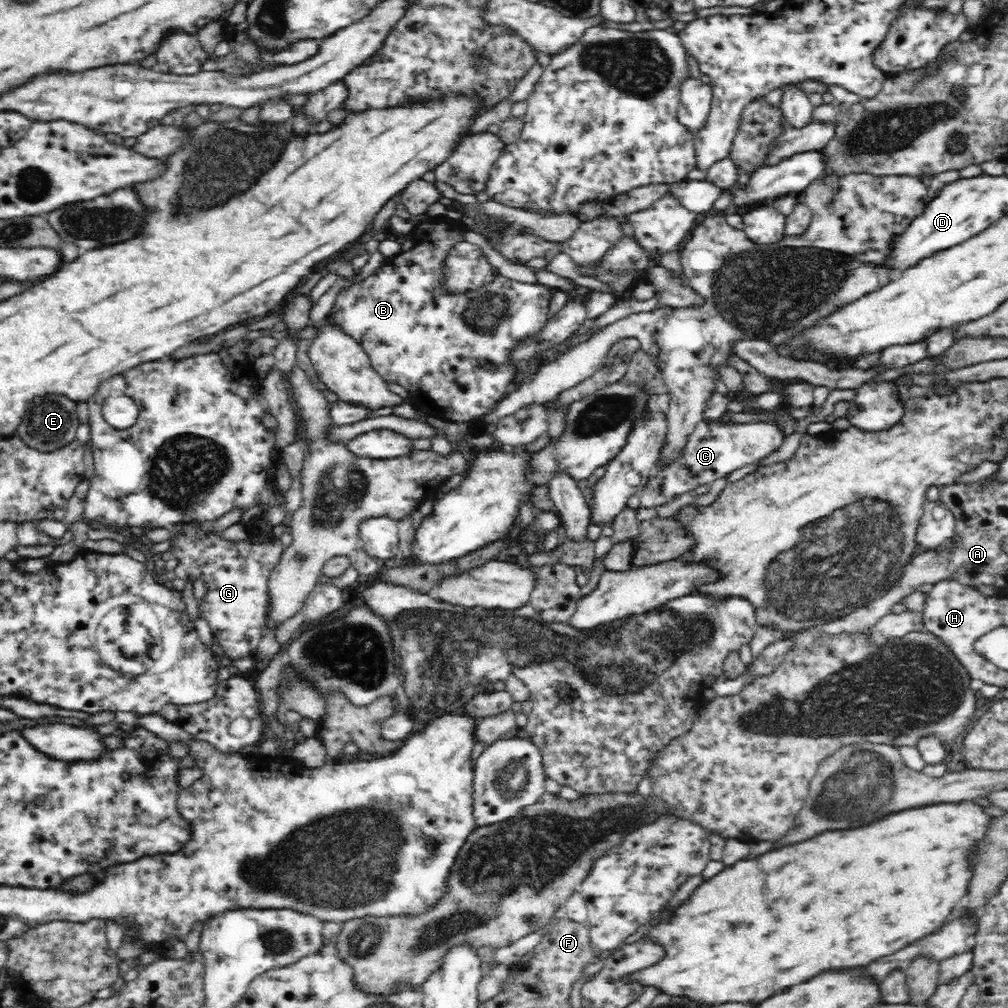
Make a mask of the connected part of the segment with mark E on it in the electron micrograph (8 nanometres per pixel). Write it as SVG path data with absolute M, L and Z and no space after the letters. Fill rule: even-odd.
M42 396L34 400L25 417L13 434L14 440L24 443L28 448L35 448L42 452L50 452L68 444L75 438L76 429L81 424L76 414L76 402L65 396Z

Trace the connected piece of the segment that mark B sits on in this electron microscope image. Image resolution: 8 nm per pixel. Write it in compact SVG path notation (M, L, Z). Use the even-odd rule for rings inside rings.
M425 215L426 220L422 220L422 228L426 228L424 232L425 240L422 244L422 250L438 250L438 252L418 252L420 248L414 248L413 246L406 245L404 251L394 258L385 259L382 266L376 270L376 274L364 278L360 284L354 284L338 294L336 296L336 302L332 306L330 318L337 325L342 332L345 332L348 336L354 338L354 340L362 345L362 348L368 353L373 368L384 377L384 380L388 382L395 382L403 386L408 393L408 402L415 405L415 408L422 411L424 415L435 416L439 419L448 419L451 422L463 423L472 422L472 420L478 419L480 416L484 416L490 413L498 401L501 401L510 391L515 384L517 370L514 364L513 351L516 350L521 343L526 343L532 340L534 336L538 336L542 328L546 326L546 322L552 317L550 315L550 299L554 296L555 292L559 292L557 288L549 288L548 284L541 284L540 281L534 282L518 282L518 280L512 280L512 278L506 278L502 276L500 272L495 272L495 275L491 277L490 281L486 284L478 286L478 288L466 290L466 292L451 292L447 285L444 283L444 272L447 266L447 259L449 252L455 245L464 241L464 232L467 232L466 228L460 224L460 222L450 222L450 218L440 218L438 216Z

